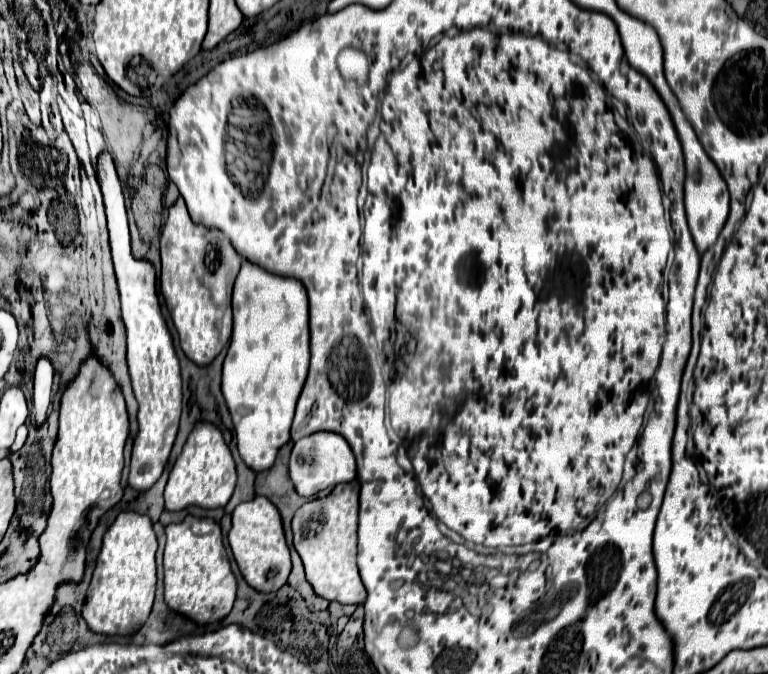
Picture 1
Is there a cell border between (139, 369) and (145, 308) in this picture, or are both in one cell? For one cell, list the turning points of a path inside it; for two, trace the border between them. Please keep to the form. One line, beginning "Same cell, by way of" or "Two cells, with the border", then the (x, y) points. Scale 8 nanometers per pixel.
Same cell, by way of (137, 339)

